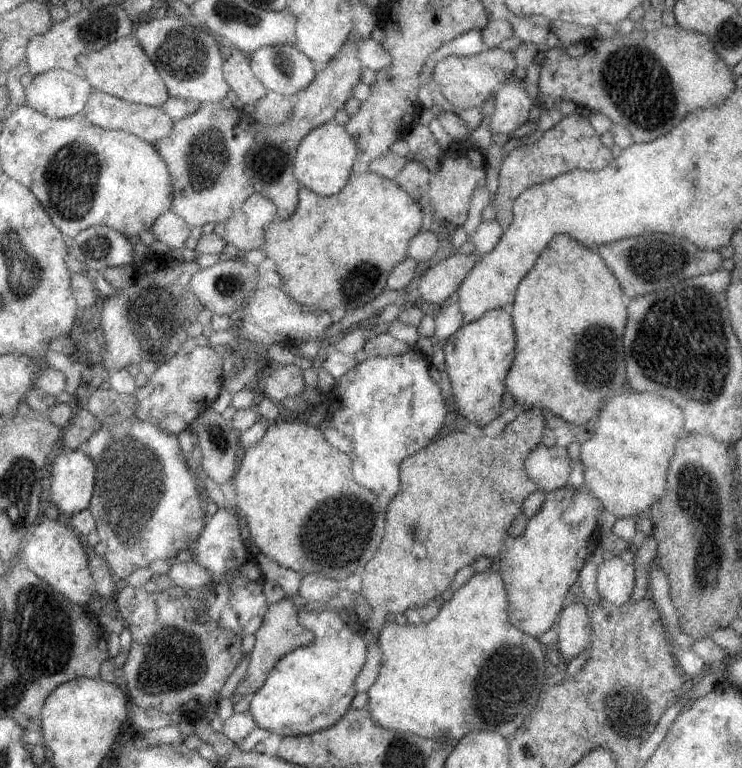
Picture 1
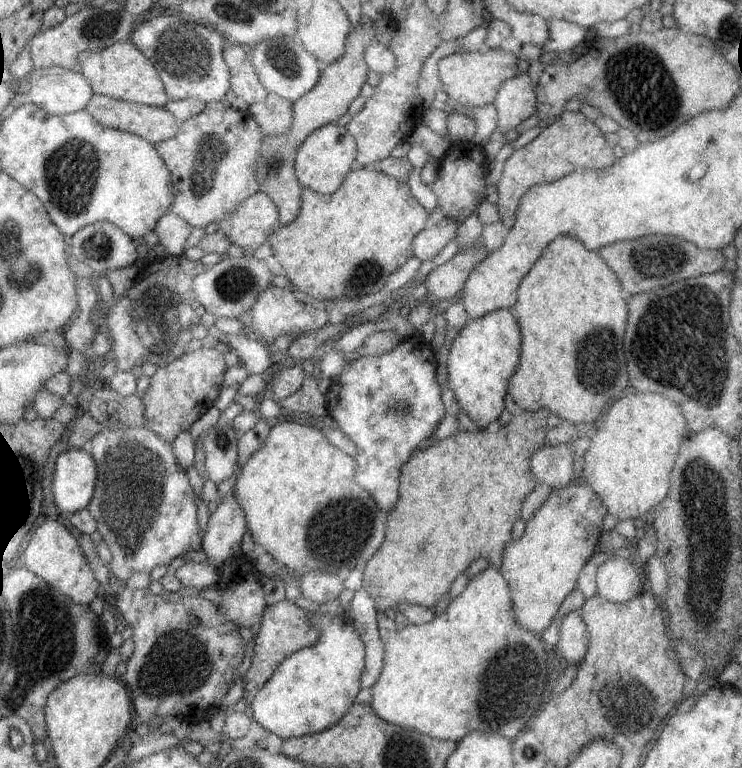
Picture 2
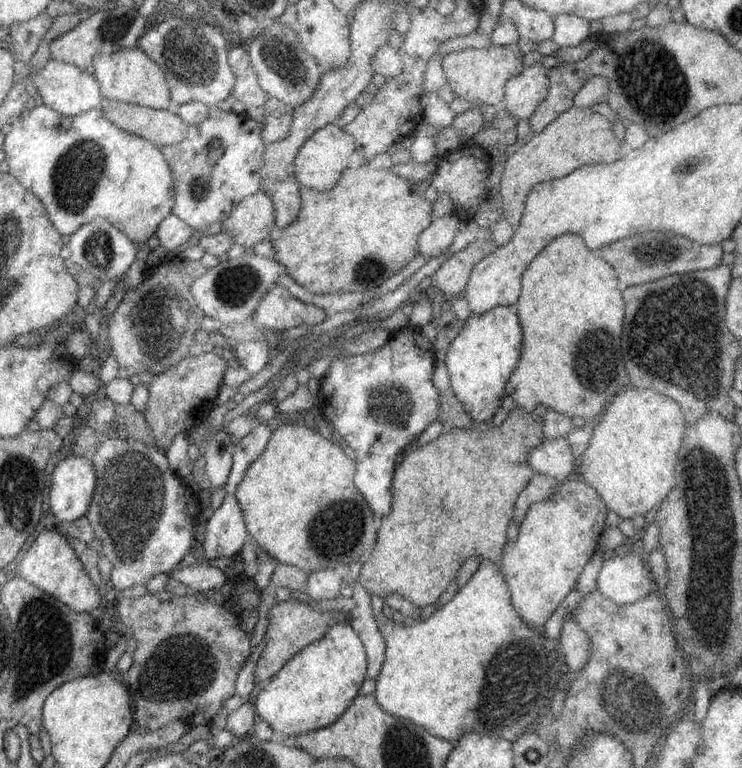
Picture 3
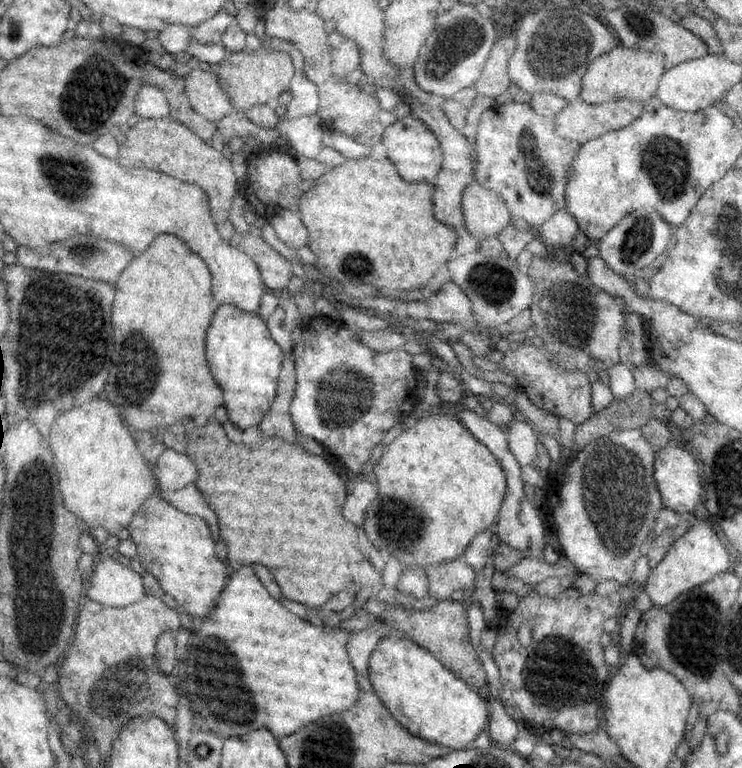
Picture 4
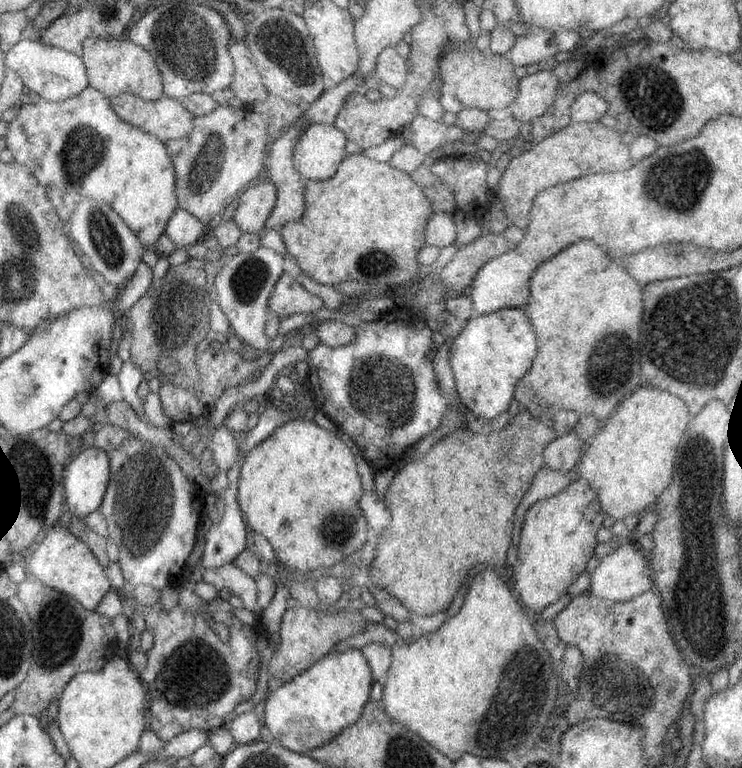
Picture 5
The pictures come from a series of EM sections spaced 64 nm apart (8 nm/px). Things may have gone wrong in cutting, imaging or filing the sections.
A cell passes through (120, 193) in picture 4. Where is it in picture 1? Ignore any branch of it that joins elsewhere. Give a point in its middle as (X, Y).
(698, 182)

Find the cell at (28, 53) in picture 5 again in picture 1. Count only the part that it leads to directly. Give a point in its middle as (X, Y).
(58, 95)

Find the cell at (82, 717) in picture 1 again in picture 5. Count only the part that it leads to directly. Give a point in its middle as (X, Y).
(100, 713)

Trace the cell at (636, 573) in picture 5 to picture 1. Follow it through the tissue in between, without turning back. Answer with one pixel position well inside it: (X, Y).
(615, 579)

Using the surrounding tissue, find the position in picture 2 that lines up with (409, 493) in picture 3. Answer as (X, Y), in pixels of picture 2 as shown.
(416, 495)

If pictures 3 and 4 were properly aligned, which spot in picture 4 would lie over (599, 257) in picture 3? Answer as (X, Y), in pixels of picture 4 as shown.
(139, 256)

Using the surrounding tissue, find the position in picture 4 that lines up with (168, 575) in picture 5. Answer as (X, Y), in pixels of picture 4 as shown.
(582, 572)

